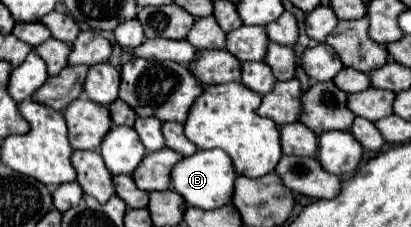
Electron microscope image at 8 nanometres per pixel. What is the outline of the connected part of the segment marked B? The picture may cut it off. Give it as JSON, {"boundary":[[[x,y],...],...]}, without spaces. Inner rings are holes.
{"boundary":[[[210,149],[210,151],[196,151],[190,157],[184,157],[172,171],[172,189],[180,193],[188,205],[200,207],[200,209],[218,209],[232,201],[234,195],[234,179],[236,169],[228,153],[222,149]]]}

